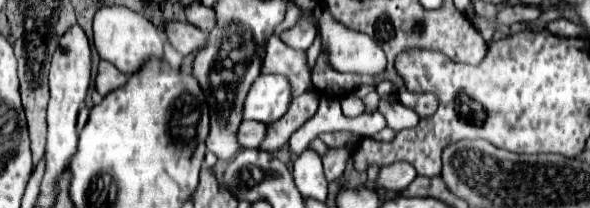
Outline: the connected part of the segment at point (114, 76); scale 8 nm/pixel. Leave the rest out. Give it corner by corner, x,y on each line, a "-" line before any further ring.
99,62
99,72
97,72
97,78
95,78
95,90
101,94
101,96
107,96
111,90
123,86
127,80
127,76
123,72
119,72
113,64
109,62

